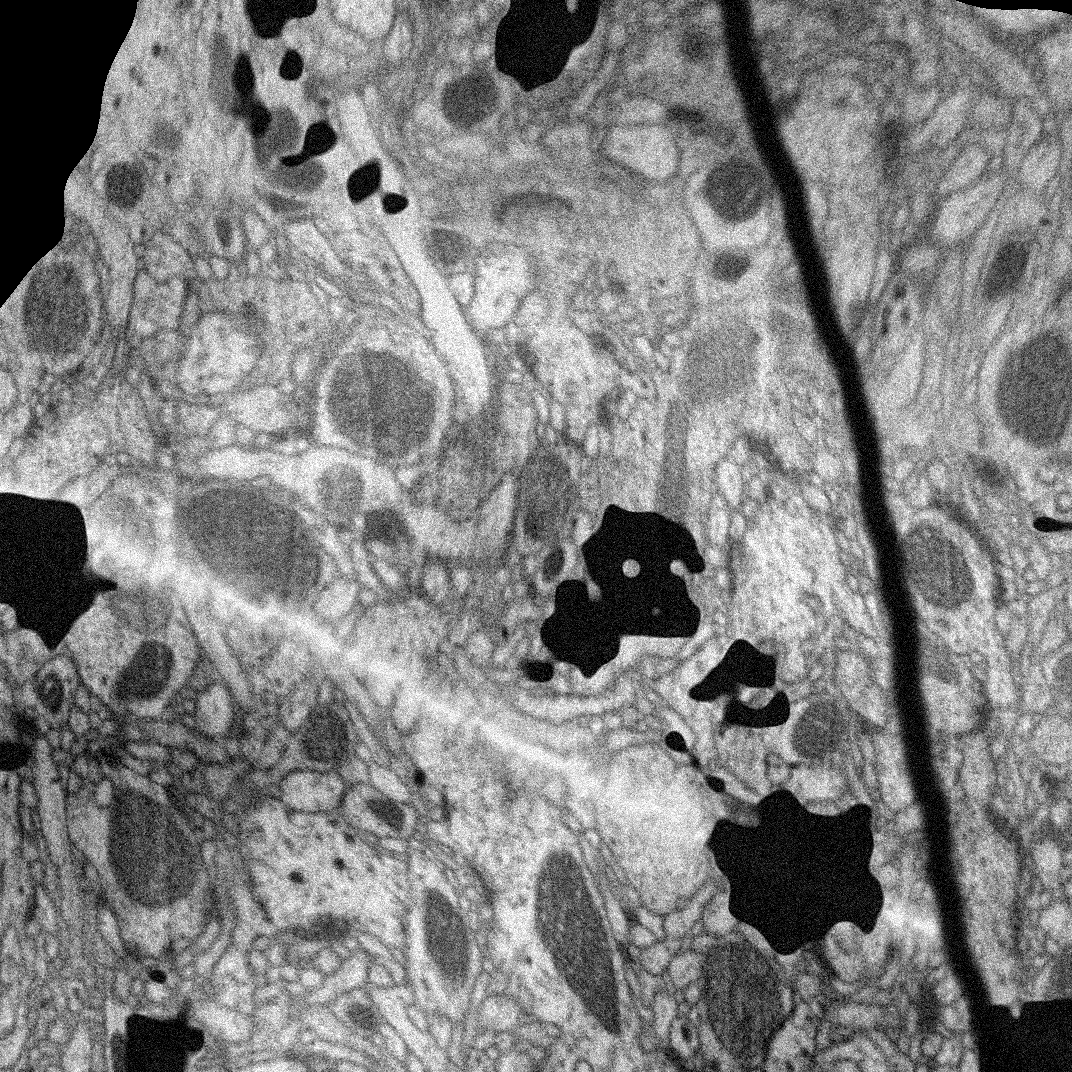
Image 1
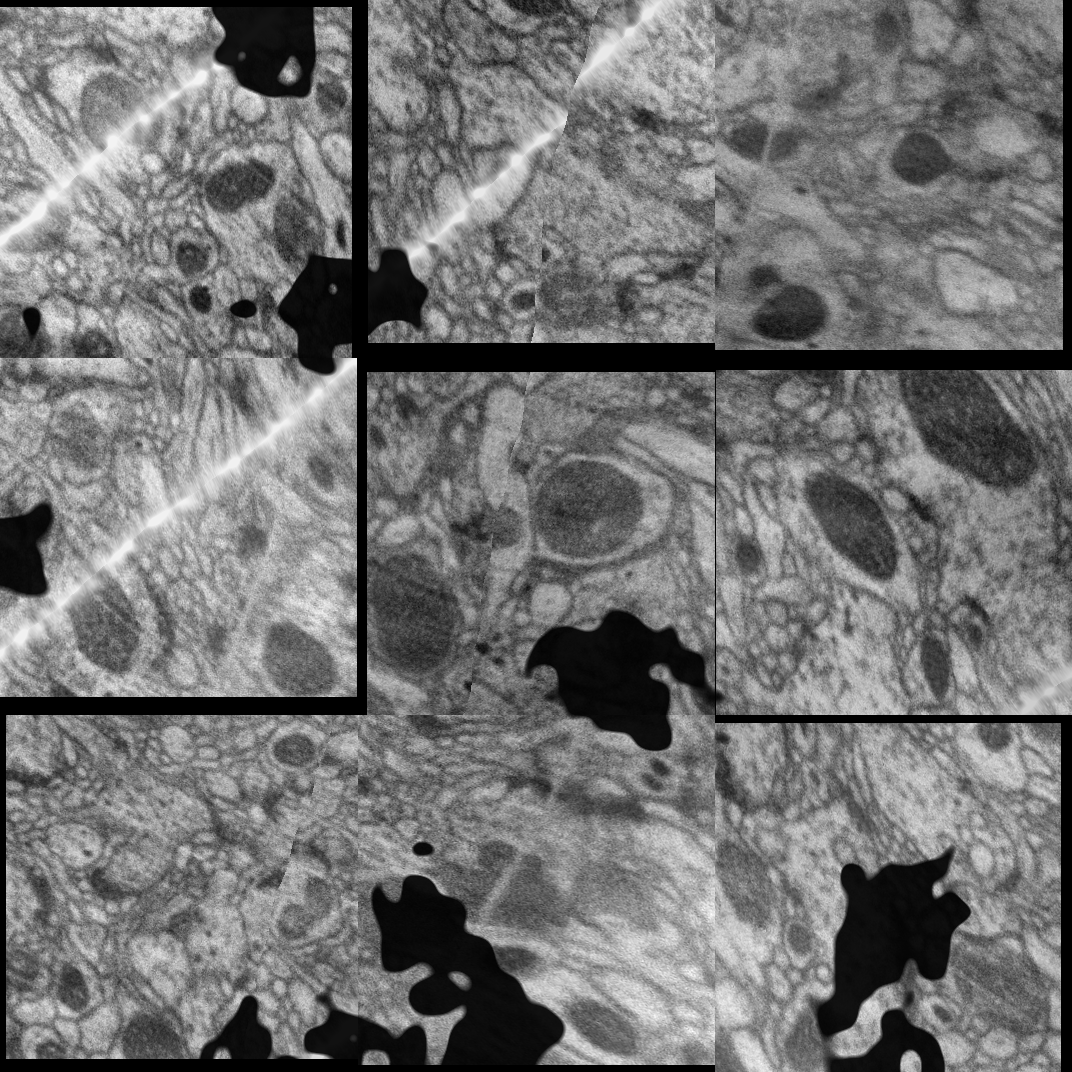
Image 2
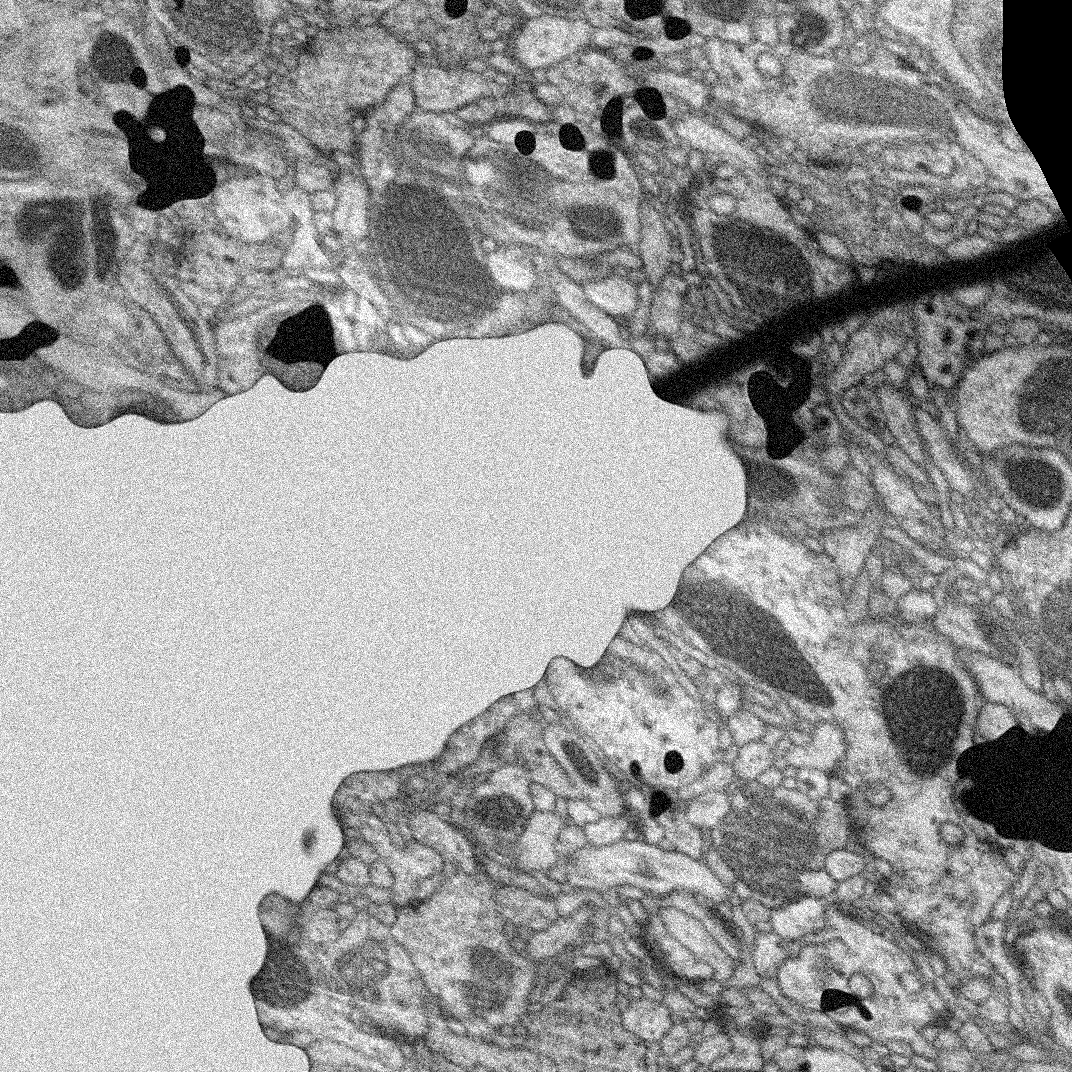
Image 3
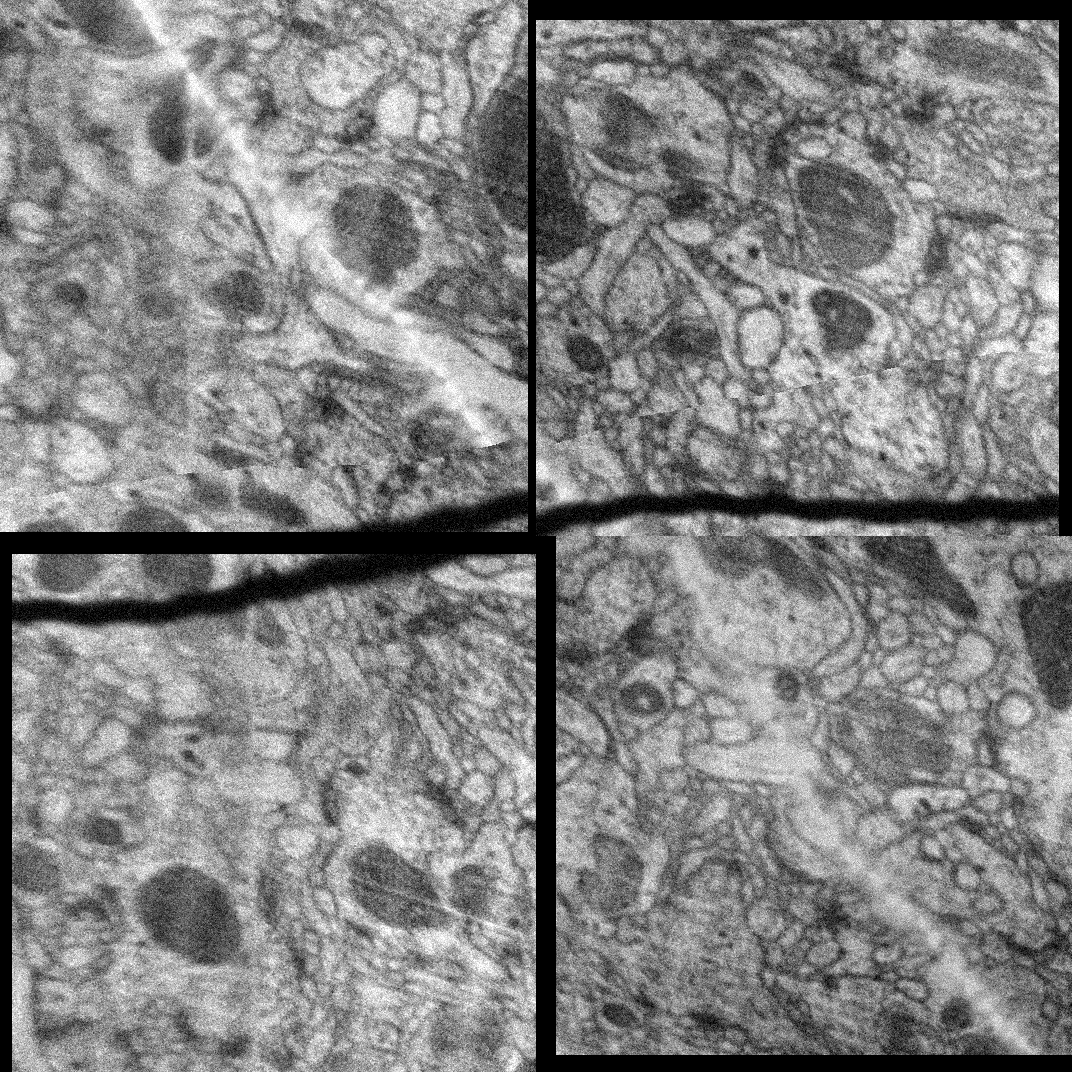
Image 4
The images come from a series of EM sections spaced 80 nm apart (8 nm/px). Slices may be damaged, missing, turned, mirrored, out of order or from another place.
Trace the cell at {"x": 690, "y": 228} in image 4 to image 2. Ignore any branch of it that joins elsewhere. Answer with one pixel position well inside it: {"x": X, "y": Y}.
{"x": 245, "y": 102}

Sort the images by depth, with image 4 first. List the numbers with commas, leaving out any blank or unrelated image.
4, 3, 1, 2

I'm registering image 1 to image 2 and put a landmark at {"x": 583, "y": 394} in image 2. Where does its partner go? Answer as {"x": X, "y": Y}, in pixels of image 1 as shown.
{"x": 495, "y": 448}

